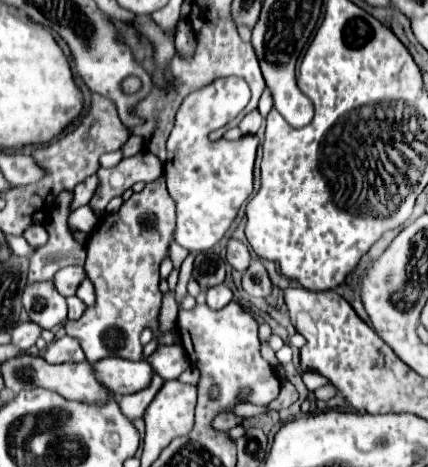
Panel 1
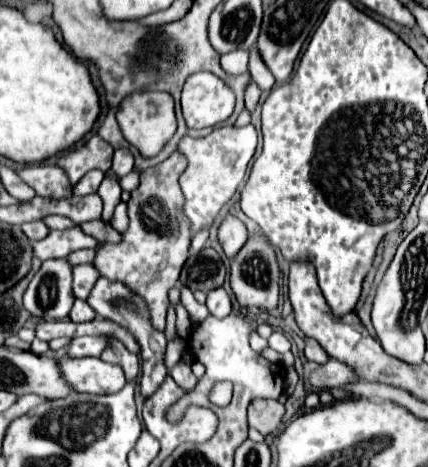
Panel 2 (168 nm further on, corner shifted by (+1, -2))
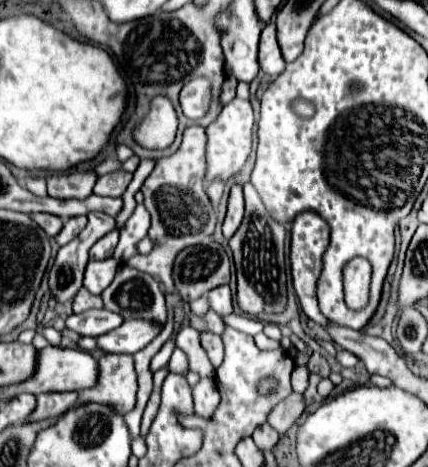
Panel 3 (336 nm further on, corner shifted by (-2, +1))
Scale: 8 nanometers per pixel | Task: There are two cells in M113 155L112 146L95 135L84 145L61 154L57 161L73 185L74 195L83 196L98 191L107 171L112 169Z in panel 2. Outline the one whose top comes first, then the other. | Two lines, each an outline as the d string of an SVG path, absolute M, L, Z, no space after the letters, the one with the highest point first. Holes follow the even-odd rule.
M99 135L92 136L84 145L61 154L58 166L65 170L73 187L89 170L98 169L104 173L112 169L114 149Z
M89 170L89 172L86 172L86 174L81 177L81 180L75 184L74 195L83 196L96 193L99 185L101 185L101 181L106 176L106 173L101 170Z

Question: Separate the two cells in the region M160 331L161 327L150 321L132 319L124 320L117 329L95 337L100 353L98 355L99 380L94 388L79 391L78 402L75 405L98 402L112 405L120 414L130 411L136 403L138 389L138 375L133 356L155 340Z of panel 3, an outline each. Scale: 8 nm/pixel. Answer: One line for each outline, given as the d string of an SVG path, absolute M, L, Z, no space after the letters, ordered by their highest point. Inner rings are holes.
M124 320L117 329L95 337L98 353L134 356L155 340L160 331L161 327L147 320Z
M130 354L98 355L99 380L91 389L79 391L78 402L105 403L125 414L137 400L138 375L133 356Z

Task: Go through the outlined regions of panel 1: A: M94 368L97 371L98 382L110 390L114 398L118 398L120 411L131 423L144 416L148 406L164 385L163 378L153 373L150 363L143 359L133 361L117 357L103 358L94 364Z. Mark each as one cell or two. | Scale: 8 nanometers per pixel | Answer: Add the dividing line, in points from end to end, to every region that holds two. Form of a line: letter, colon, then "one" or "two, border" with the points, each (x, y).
A: two, border (153, 373), (152, 380), (146, 387), (134, 393), (121, 395), (118, 398)

